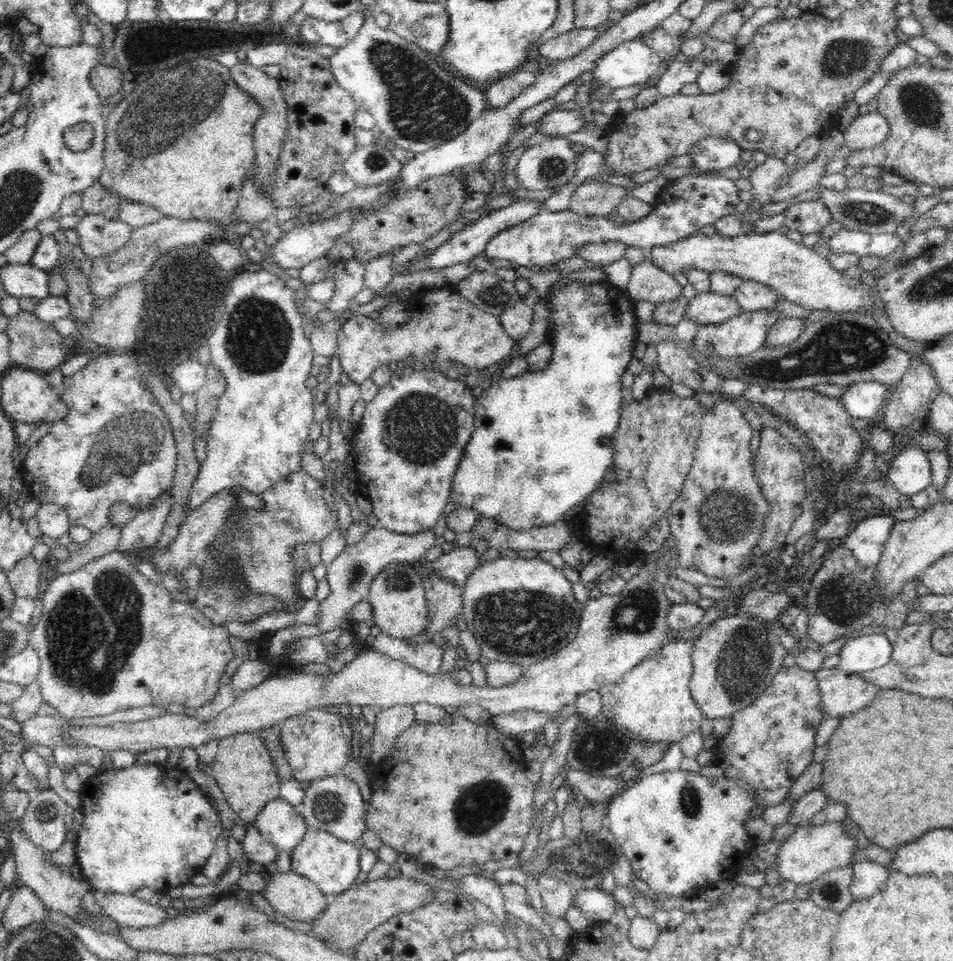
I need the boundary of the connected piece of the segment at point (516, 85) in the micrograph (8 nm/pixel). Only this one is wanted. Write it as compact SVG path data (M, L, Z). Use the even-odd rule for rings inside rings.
M529 66L521 67L512 74L492 82L489 90L485 90L485 97L492 109L502 108L518 98L525 88L536 82L537 76Z

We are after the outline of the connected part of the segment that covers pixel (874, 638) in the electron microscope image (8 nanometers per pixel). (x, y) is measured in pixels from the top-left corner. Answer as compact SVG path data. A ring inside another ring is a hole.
M884 632L861 635L848 640L840 650L839 668L848 673L861 673L880 668L892 658L893 644Z

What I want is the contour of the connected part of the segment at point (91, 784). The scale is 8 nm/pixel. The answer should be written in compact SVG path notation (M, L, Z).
M134 763L131 767L125 769L115 769L114 767L106 769L102 772L96 772L88 780L83 781L81 791L79 792L81 803L80 811L84 818L81 828L78 831L78 837L75 840L76 862L80 866L83 881L86 881L90 887L102 893L117 893L136 895L142 888L152 888L158 892L167 892L169 889L183 886L191 882L191 879L202 873L203 865L211 856L217 839L222 837L222 821L218 815L218 811L210 802L210 797L206 792L202 791L198 785L184 770L168 765L141 765Z

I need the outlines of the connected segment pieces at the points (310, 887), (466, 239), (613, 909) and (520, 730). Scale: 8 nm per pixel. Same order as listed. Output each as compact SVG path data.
M269 871L263 895L278 914L291 921L312 922L318 919L329 901L329 897L316 884L293 871Z
M539 200L516 201L510 206L489 211L487 215L482 215L474 223L456 231L448 240L440 244L433 252L430 252L430 254L422 254L422 256L414 257L410 261L407 271L403 274L410 274L410 272L416 272L416 270L438 270L438 268L446 268L446 266L452 266L452 264L458 264L459 262L468 263L474 257L483 254L488 241L494 238L499 232L528 220L531 216L538 214L539 210L544 206L545 202L540 202Z
M600 889L574 891L574 906L579 908L588 921L610 921L617 912L617 901L612 893Z
M524 710L524 712L511 712L503 715L493 715L496 730L505 736L517 738L525 735L531 738L550 720L543 712Z

